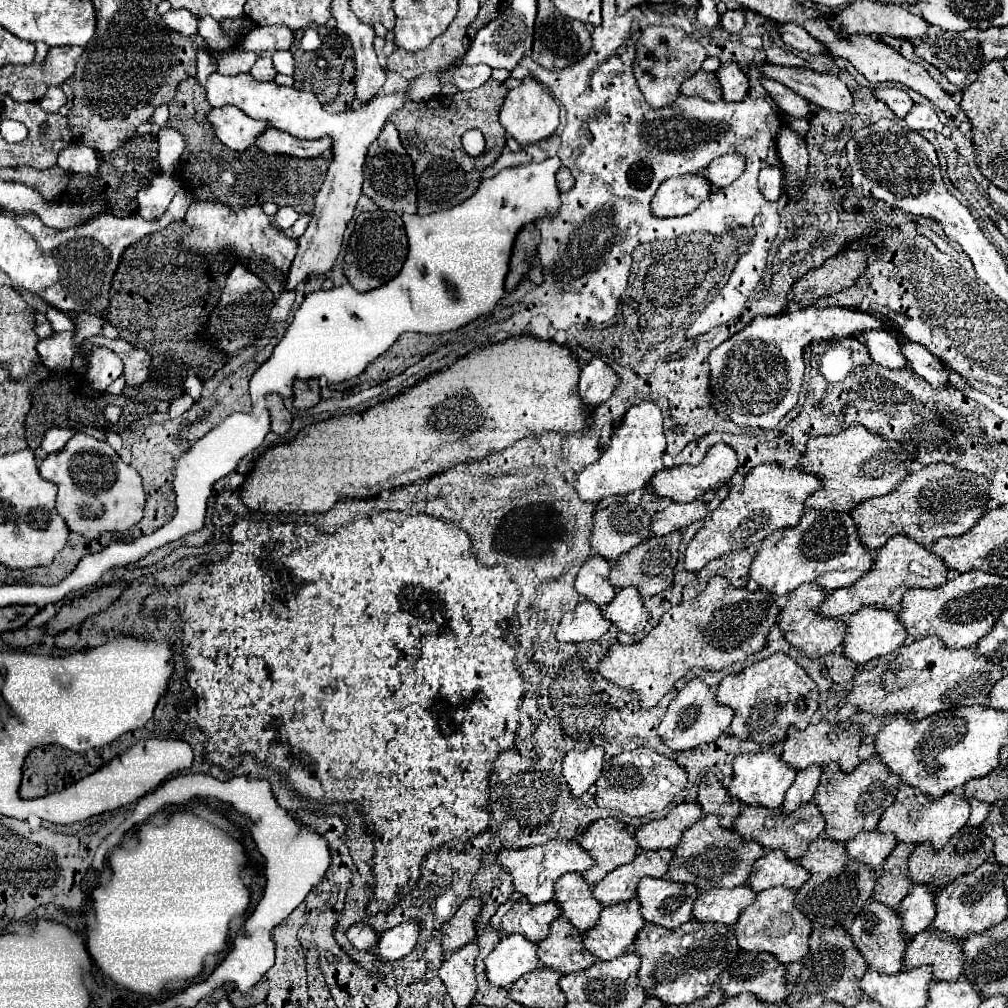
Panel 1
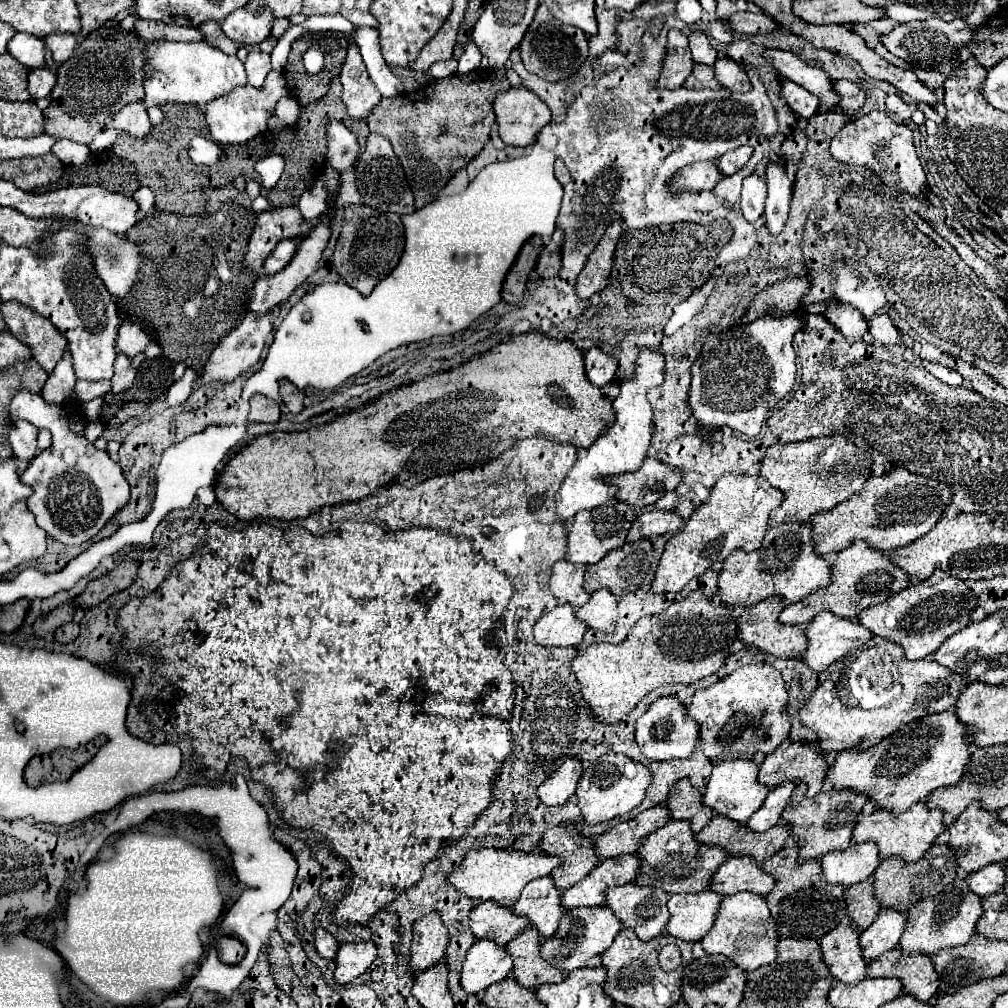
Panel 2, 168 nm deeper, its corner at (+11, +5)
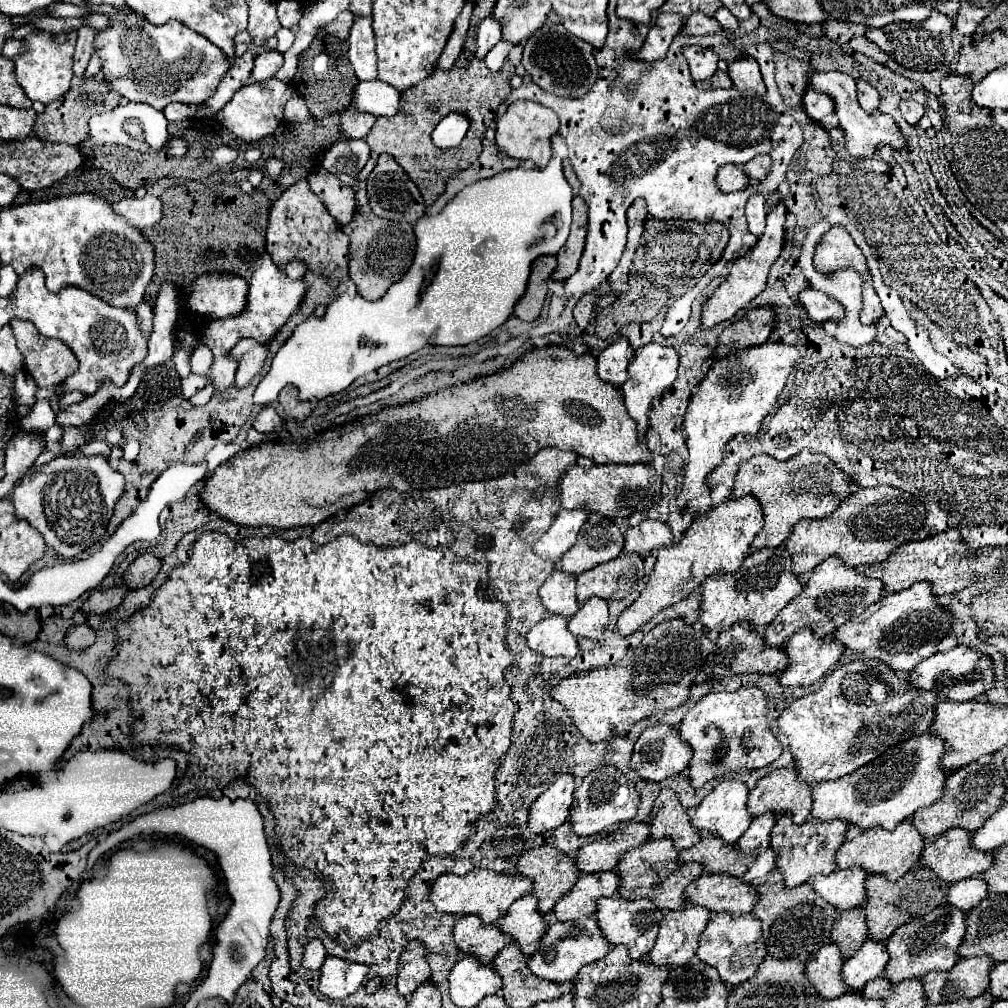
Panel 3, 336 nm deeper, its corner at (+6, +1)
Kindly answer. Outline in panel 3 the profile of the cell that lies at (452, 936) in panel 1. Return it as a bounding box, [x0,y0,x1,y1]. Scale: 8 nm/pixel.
[397,942,429,996]

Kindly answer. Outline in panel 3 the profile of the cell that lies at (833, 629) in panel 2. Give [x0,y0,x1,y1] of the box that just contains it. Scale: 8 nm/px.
[779,628,843,686]

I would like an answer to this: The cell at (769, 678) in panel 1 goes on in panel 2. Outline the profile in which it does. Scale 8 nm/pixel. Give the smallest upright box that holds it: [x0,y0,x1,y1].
[688,662,790,760]

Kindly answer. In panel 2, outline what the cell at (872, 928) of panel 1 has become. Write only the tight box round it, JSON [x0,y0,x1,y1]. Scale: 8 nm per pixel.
[820,924,868,984]

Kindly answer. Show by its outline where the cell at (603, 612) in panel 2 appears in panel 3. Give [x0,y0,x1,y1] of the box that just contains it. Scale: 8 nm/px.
[569,598,607,640]

